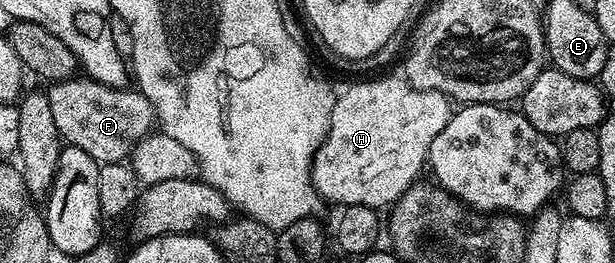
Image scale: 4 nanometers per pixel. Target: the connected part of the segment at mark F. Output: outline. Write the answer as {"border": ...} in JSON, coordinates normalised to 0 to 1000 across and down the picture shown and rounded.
{"border":[[[120,289],[107,312],[88,312],[78,331],[83,426],[89,437],[89,487],[96,487],[101,529],[122,563],[135,563],[159,624],[203,616],[218,563],[252,494],[252,422],[239,365],[221,335],[176,327],[143,289]]]}

